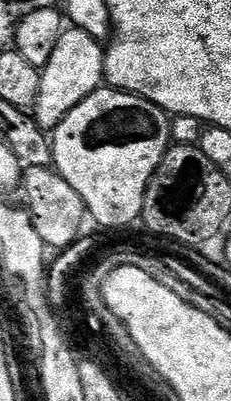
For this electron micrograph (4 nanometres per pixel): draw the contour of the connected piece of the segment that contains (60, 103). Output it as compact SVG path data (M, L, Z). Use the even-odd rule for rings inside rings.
M76 28L62 29L51 60L41 67L39 96L31 108L33 119L47 132L57 129L61 121L87 96L102 89L105 82L105 50L102 43Z

